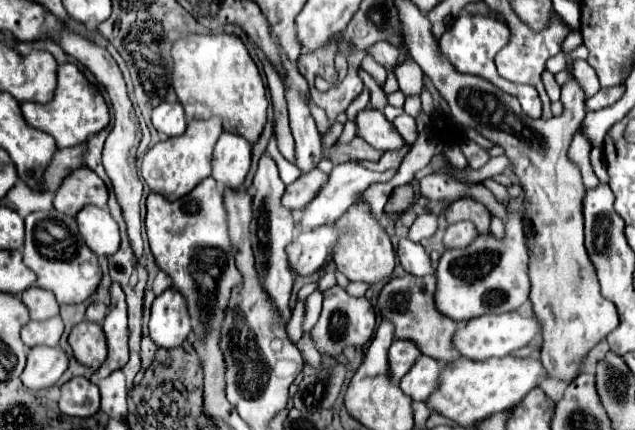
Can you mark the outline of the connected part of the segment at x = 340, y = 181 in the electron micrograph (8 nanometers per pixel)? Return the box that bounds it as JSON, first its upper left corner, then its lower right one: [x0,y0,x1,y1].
[300,161,396,229]

